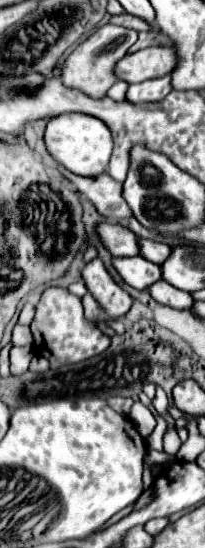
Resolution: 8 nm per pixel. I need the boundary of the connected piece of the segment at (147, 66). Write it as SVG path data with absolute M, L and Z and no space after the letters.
M153 46L135 54L127 54L115 66L115 74L119 76L119 80L135 84L163 74L171 74L175 70L175 62L177 54L175 50L171 50L171 46Z

